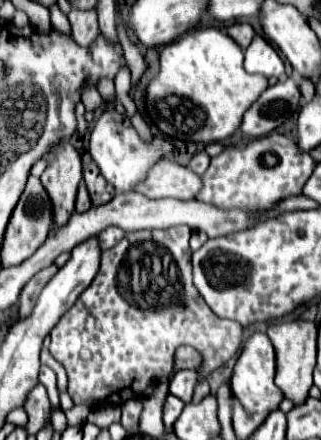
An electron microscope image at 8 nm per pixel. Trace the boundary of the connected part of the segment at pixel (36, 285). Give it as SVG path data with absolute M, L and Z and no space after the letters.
M49 266L41 272L37 272L27 284L25 288L21 290L21 296L19 296L19 312L21 312L21 318L25 318L27 314L31 314L33 306L35 306L35 298L39 296L39 292L43 290L43 286L49 282L49 278L57 272L55 266Z

